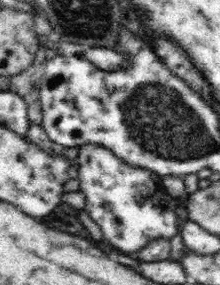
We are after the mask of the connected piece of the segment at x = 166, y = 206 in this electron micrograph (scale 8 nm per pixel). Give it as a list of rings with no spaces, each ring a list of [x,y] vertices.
[[[93,143],[80,145],[73,165],[78,168],[76,182],[80,186],[80,191],[86,194],[84,210],[102,230],[103,239],[112,243],[114,247],[118,247],[120,251],[126,251],[126,253],[137,252],[153,239],[166,238],[170,240],[174,235],[181,234],[182,224],[176,221],[176,215],[174,215],[177,199],[166,193],[166,189],[161,182],[162,177],[159,175],[145,168],[128,166],[122,160],[118,160],[118,157],[109,149]]]

